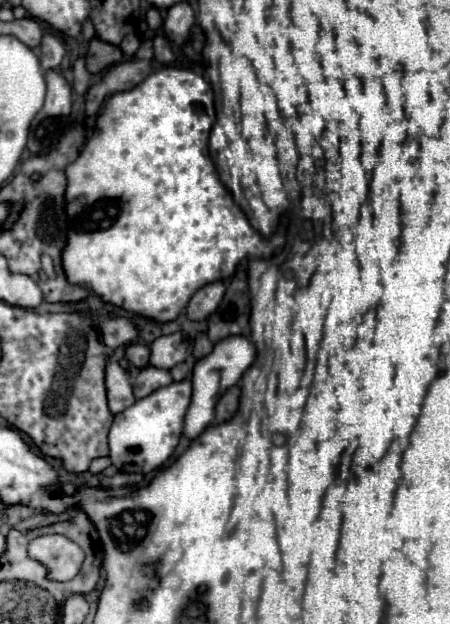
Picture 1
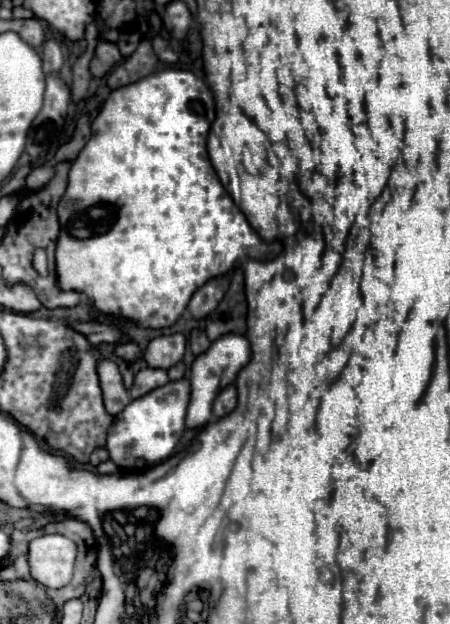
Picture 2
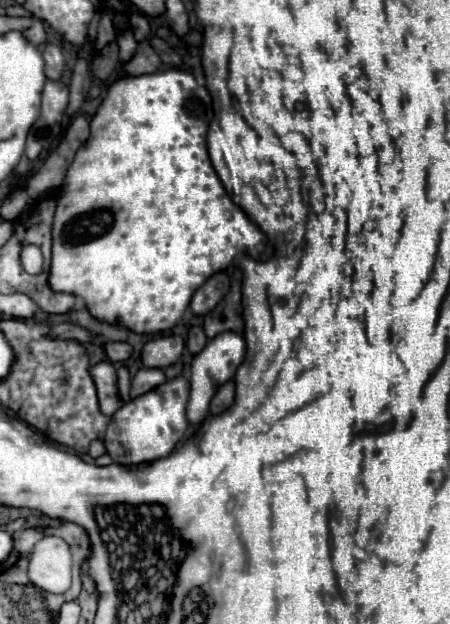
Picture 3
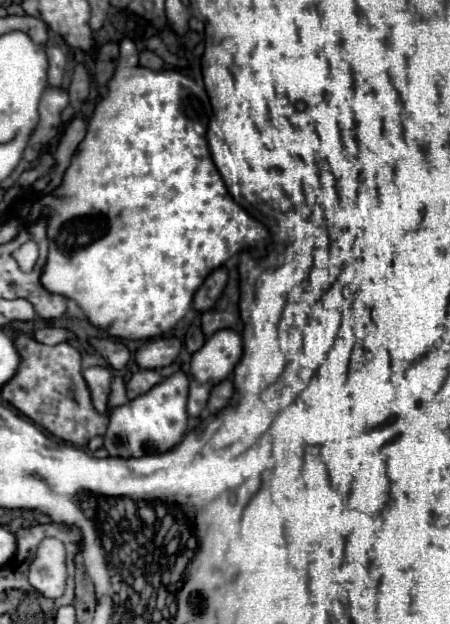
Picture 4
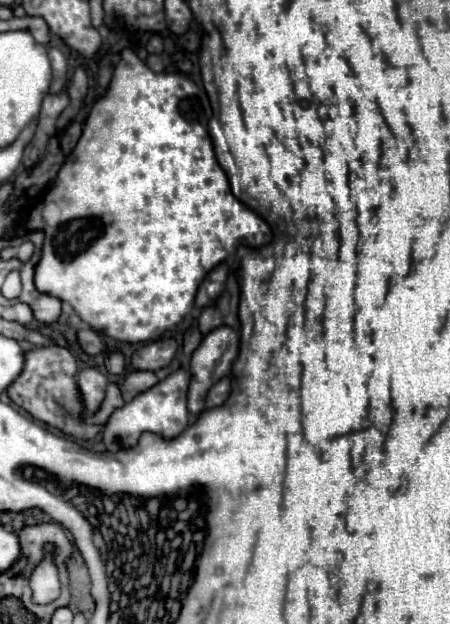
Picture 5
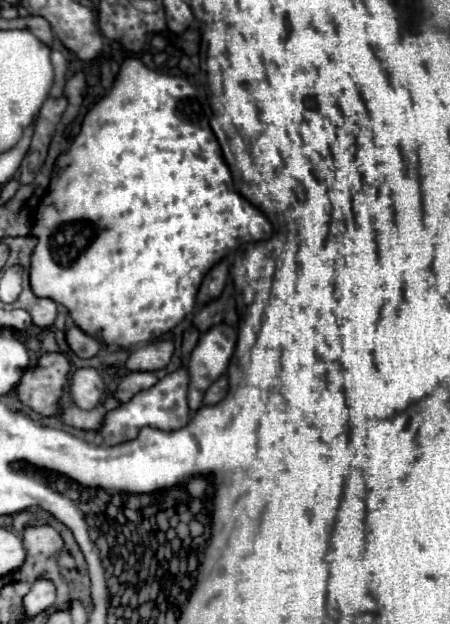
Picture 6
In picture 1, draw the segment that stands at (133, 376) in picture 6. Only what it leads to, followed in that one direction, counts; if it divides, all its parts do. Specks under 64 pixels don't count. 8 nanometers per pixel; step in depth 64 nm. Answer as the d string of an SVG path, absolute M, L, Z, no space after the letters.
M146 366L138 372L138 376L132 380L134 386L134 396L136 398L144 398L148 394L152 394L154 390L168 386L172 382L170 372L162 370L162 368L154 368L154 366Z

